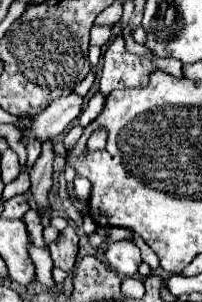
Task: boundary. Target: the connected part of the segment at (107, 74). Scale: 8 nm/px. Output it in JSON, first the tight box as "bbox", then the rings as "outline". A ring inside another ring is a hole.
{"bbox":[99,38,183,96],"outline":[[[115,38],[115,42],[107,48],[103,56],[99,80],[101,94],[109,96],[113,90],[119,88],[147,86],[149,74],[155,70],[163,70],[167,74],[173,74],[175,78],[181,78],[181,68],[183,64],[175,58],[139,58],[125,48],[123,38]]]}

